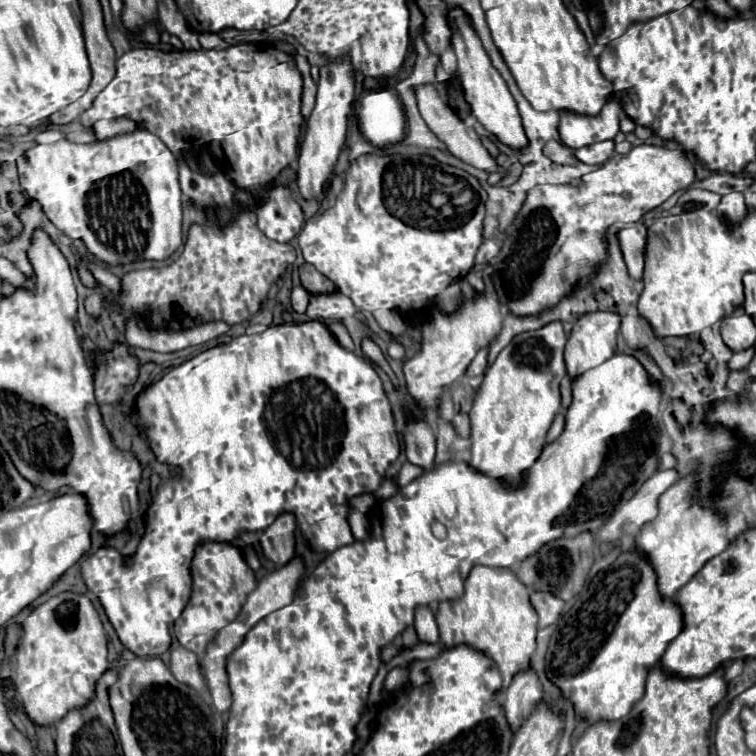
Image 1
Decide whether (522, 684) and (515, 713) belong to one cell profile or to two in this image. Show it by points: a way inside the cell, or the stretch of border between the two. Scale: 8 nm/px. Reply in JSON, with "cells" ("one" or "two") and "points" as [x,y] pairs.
{"cells":"one","points":[[513,698]]}

